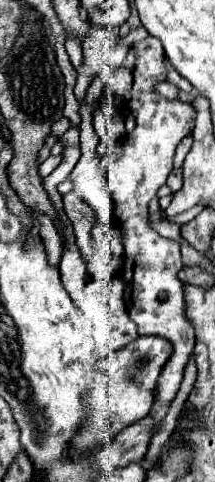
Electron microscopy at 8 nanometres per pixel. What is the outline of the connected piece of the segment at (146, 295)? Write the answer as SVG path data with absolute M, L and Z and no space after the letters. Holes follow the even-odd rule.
M147 36L145 40L129 46L127 58L117 68L117 72L107 80L103 90L111 92L111 96L117 96L121 100L123 108L135 116L137 126L131 134L121 138L119 146L115 146L111 154L101 156L99 170L103 172L105 178L103 182L107 184L109 190L111 210L115 212L115 218L125 232L123 268L125 268L127 314L137 324L139 336L147 334L161 336L169 340L175 348L171 360L165 364L159 376L159 388L153 404L153 408L159 408L159 412L163 412L165 416L171 406L171 400L175 398L181 386L185 364L193 354L195 332L185 314L183 284L179 284L177 280L177 272L179 268L183 268L179 244L175 240L159 236L149 228L147 204L151 198L155 198L157 188L161 188L167 182L167 176L173 170L175 148L185 136L191 134L191 128L195 124L195 108L181 100L167 100L165 96L155 92L155 86L167 80L167 68L163 62L165 62L163 46L153 36ZM161 292L167 294L163 302L159 302Z

